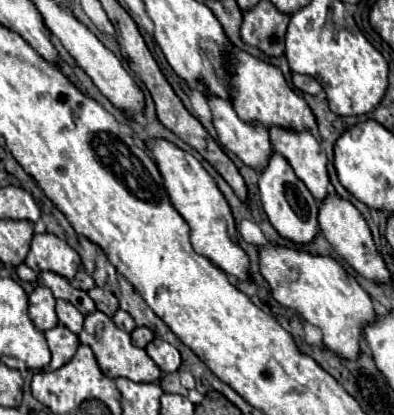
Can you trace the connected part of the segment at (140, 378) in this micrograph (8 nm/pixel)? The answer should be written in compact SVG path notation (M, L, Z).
M100 311L88 315L86 321L84 321L84 329L78 335L78 339L80 339L80 343L92 347L92 351L96 355L96 361L98 361L98 365L100 365L100 369L106 377L110 377L110 379L126 377L126 379L136 381L136 383L156 383L156 381L160 381L162 373L156 367L156 363L152 363L148 353L144 349L136 347L132 343L130 335L124 333L122 329L118 329L108 315L104 315Z

